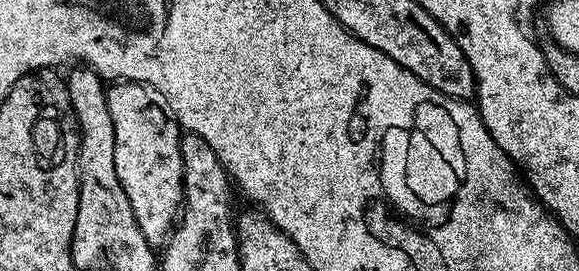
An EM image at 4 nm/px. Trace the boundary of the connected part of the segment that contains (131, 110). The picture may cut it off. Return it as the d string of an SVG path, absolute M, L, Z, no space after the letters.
M121 81L112 84L107 90L107 102L109 115L113 115L113 163L117 167L117 179L121 179L121 187L129 199L129 207L133 207L133 215L137 219L137 227L141 227L141 235L145 235L152 247L166 246L167 238L171 236L183 208L183 147L179 125L167 107L166 99L146 83Z

